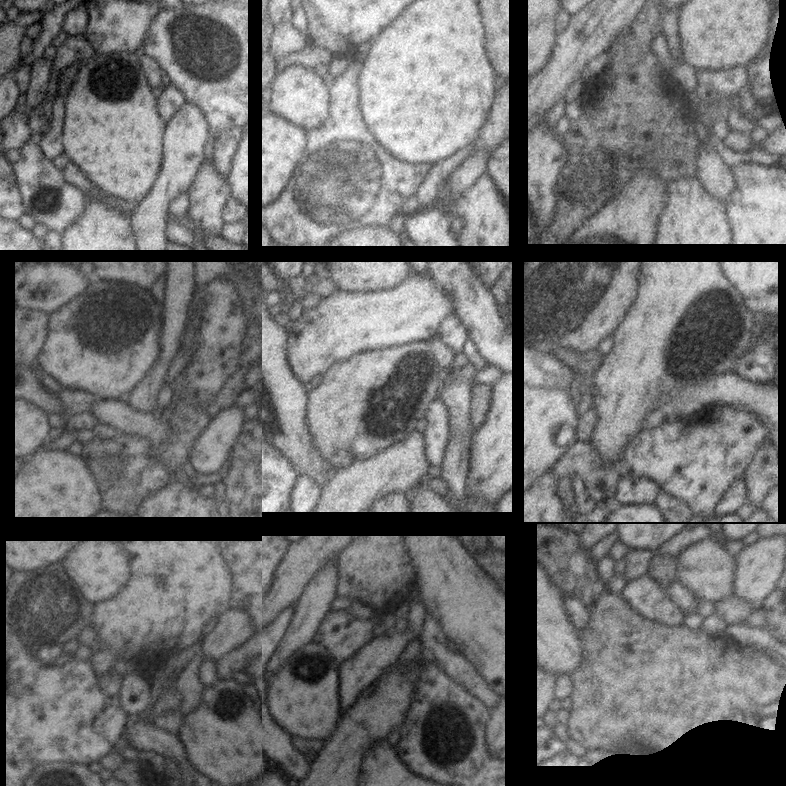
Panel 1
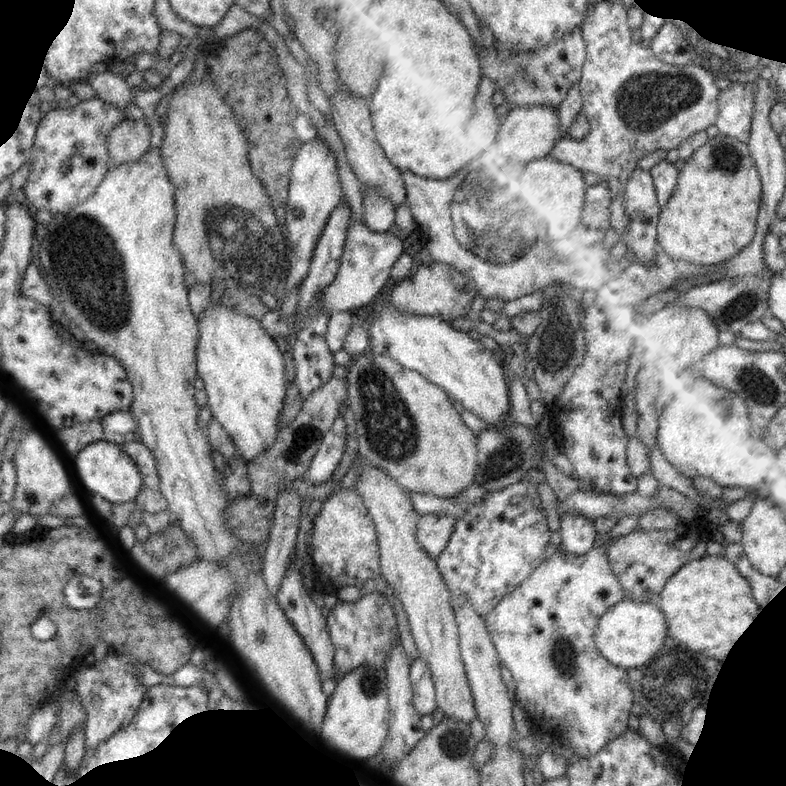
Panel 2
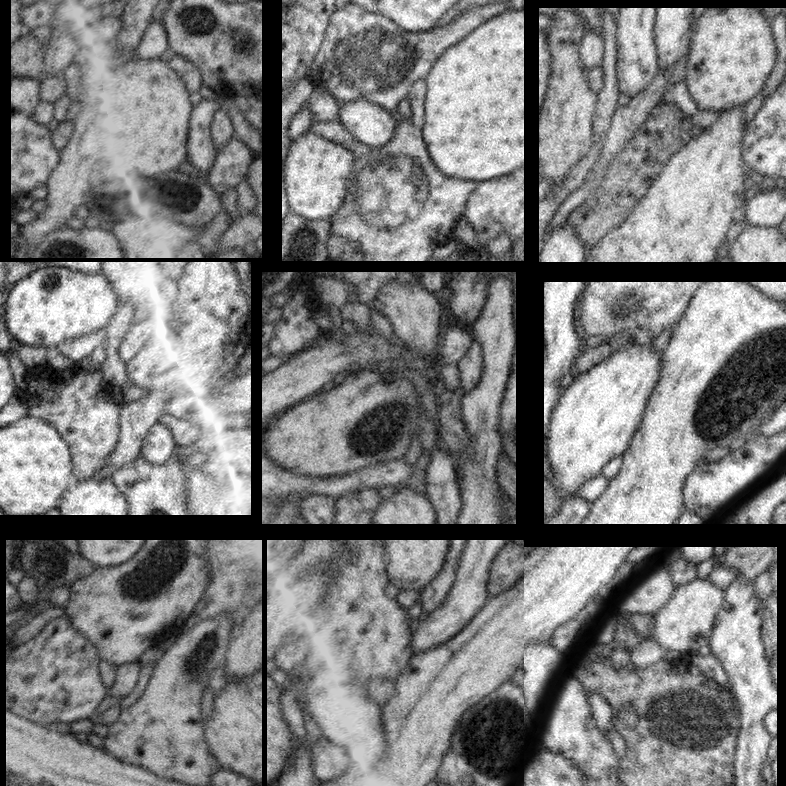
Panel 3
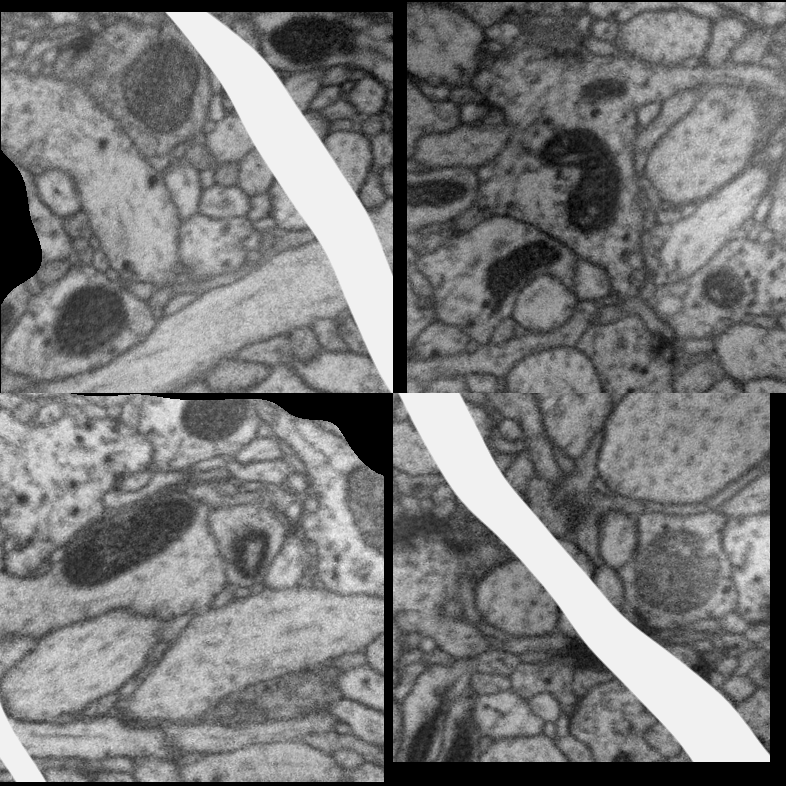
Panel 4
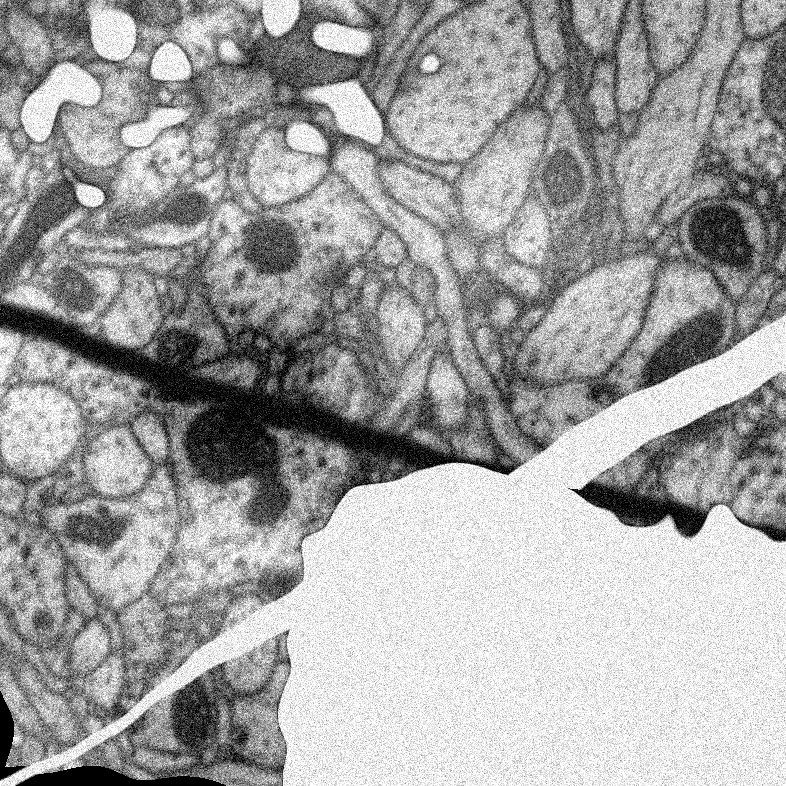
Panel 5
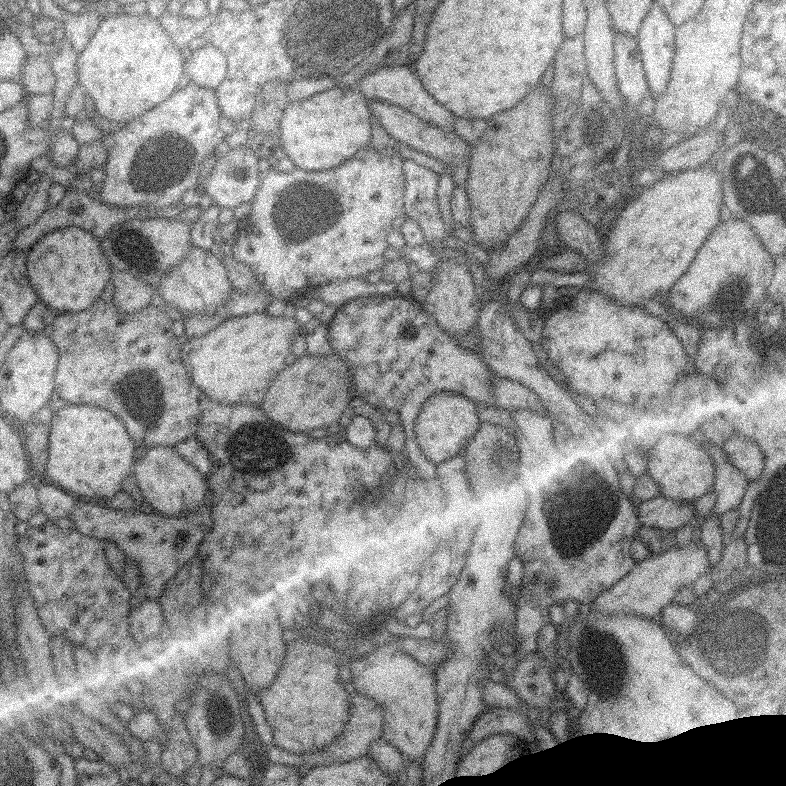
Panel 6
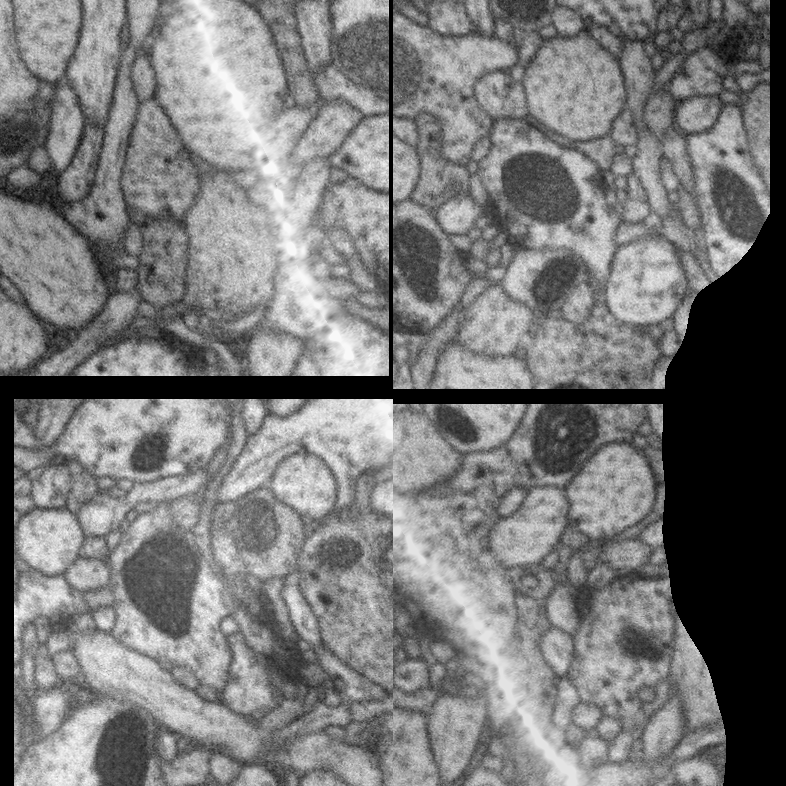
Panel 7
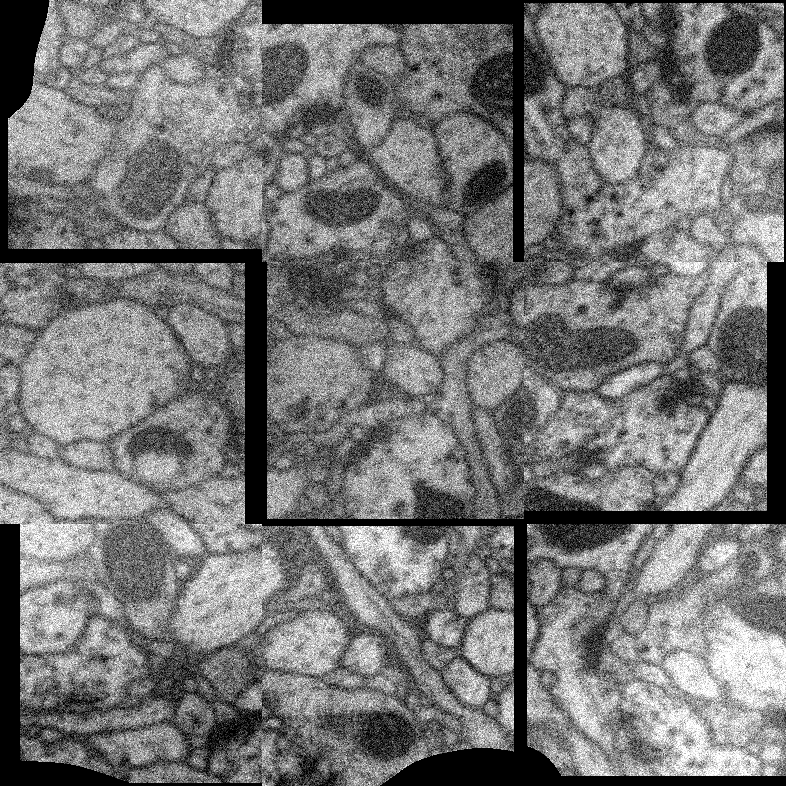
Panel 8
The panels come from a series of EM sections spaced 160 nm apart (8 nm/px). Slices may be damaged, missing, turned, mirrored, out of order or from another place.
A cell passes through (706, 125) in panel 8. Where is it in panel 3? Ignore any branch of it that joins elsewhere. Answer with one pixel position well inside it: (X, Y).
(54, 677)

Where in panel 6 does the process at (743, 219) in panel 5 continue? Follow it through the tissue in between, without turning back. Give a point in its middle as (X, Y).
(759, 187)

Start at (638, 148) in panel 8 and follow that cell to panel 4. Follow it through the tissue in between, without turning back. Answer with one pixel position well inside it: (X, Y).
(545, 303)

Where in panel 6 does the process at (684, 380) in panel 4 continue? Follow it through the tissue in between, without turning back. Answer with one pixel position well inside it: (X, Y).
(132, 296)

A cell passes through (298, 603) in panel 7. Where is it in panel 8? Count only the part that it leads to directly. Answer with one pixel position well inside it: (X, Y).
(617, 386)

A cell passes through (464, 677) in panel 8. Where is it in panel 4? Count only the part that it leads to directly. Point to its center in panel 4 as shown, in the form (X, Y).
(368, 95)

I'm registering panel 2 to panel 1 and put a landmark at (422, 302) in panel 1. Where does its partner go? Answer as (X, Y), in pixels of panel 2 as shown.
(381, 308)

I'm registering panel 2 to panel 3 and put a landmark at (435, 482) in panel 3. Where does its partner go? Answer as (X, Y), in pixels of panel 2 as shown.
(336, 460)

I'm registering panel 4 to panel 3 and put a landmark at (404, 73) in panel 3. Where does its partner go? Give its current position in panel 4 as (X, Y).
(679, 534)

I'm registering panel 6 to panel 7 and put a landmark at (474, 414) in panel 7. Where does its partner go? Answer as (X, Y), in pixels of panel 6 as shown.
(230, 370)

